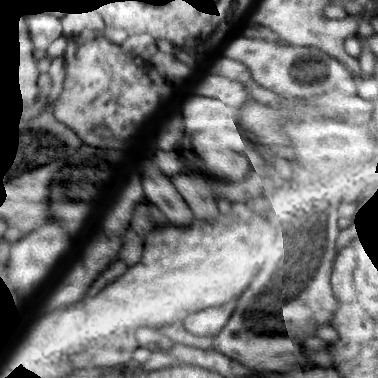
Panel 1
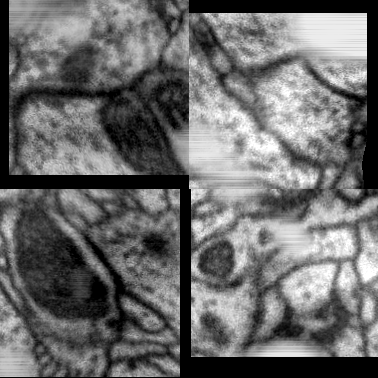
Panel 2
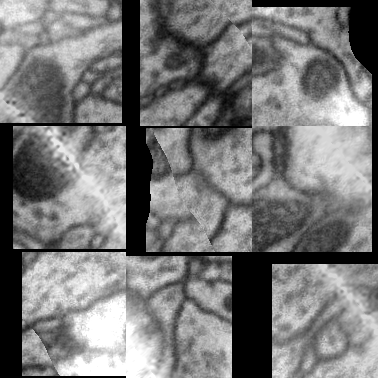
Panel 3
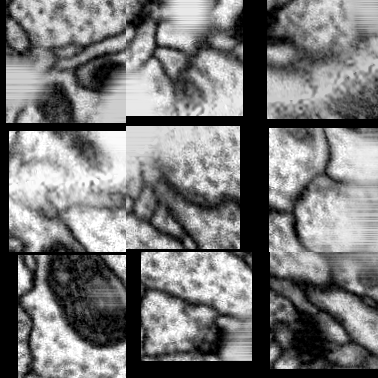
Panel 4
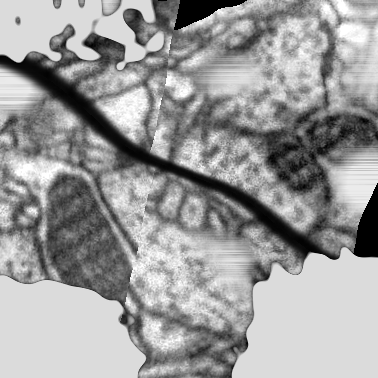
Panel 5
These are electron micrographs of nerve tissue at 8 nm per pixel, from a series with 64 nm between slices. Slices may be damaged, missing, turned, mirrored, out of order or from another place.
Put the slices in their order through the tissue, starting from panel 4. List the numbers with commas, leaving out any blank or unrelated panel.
4, 3, 5, 1, 2

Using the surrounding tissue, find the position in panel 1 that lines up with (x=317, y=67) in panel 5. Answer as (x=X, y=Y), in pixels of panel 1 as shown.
(x=73, y=73)

